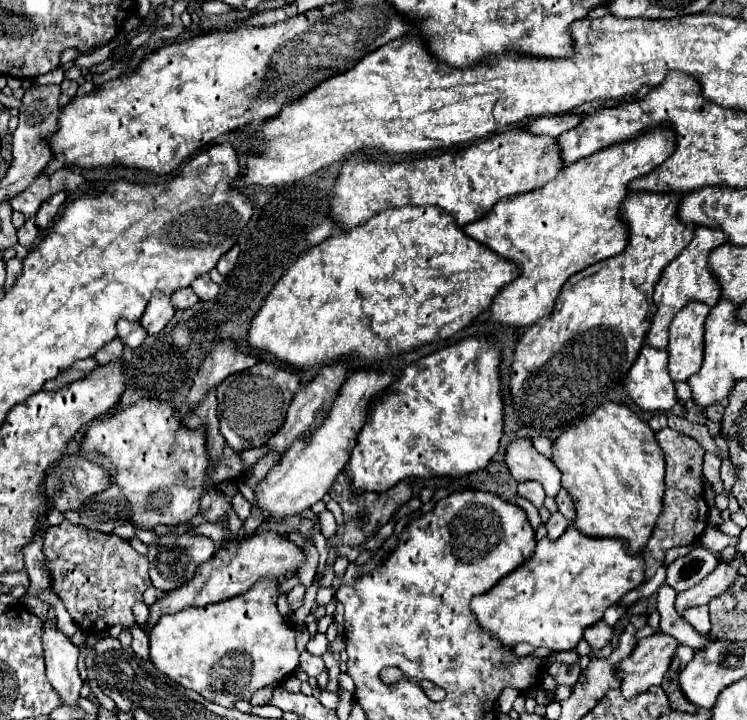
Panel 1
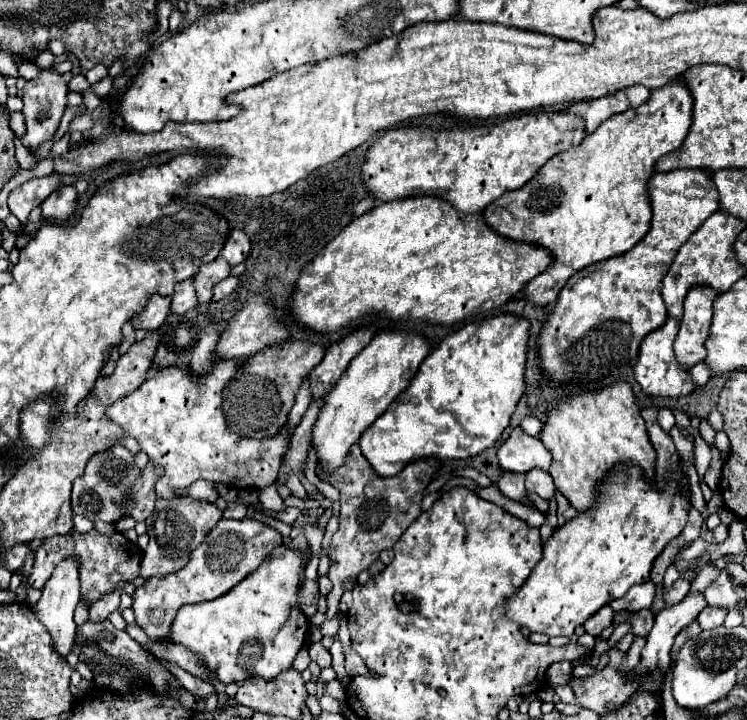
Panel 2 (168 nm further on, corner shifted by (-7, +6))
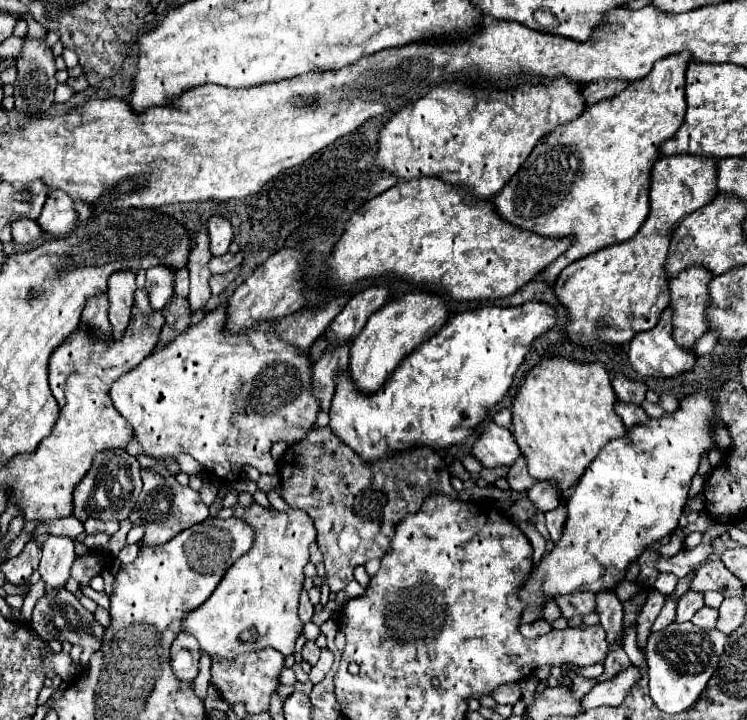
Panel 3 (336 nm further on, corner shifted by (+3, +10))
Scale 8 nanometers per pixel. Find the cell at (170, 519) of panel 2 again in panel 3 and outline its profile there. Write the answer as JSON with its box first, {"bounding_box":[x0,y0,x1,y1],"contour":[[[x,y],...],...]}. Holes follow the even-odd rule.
{"bounding_box":[129,470,209,546],"contour":[[[143,470],[143,492],[137,500],[133,512],[129,514],[131,524],[141,524],[145,528],[145,536],[141,546],[161,546],[175,538],[179,532],[203,522],[209,516],[209,508],[201,502],[199,492],[191,490],[189,486],[181,486],[175,476],[159,478],[153,470]]]}

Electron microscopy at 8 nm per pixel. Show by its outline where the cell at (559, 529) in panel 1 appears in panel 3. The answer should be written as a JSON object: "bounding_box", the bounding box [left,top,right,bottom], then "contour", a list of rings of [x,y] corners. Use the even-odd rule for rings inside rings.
{"bounding_box":[527,482,561,512],"contour":[[[537,482],[531,490],[527,490],[527,498],[537,506],[539,512],[549,512],[559,504],[561,494],[557,494],[557,490],[553,490],[553,486],[547,482]]]}

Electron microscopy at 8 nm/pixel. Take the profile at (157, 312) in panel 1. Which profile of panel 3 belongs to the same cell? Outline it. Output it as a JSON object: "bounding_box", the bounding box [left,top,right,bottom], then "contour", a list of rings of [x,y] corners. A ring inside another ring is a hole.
{"bounding_box":[175,270,189,298],"contour":[[[179,270],[175,274],[175,296],[187,298],[189,296],[189,270]]]}

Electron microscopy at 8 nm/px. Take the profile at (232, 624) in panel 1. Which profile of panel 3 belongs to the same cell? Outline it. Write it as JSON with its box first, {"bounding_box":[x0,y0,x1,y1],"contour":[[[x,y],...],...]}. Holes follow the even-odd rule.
{"bounding_box":[181,504,315,658],"contour":[[[259,504],[247,508],[245,522],[257,530],[253,550],[241,556],[233,570],[225,572],[221,586],[197,610],[185,614],[181,630],[199,640],[201,650],[211,658],[237,658],[245,652],[275,648],[283,656],[293,654],[293,648],[303,622],[297,616],[299,592],[303,588],[303,568],[309,562],[309,544],[315,542],[315,526],[303,510],[267,510]]]}

